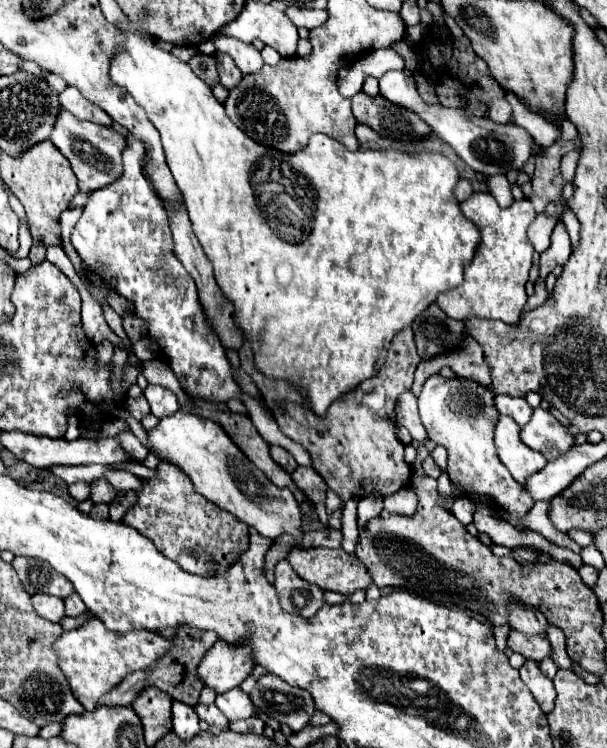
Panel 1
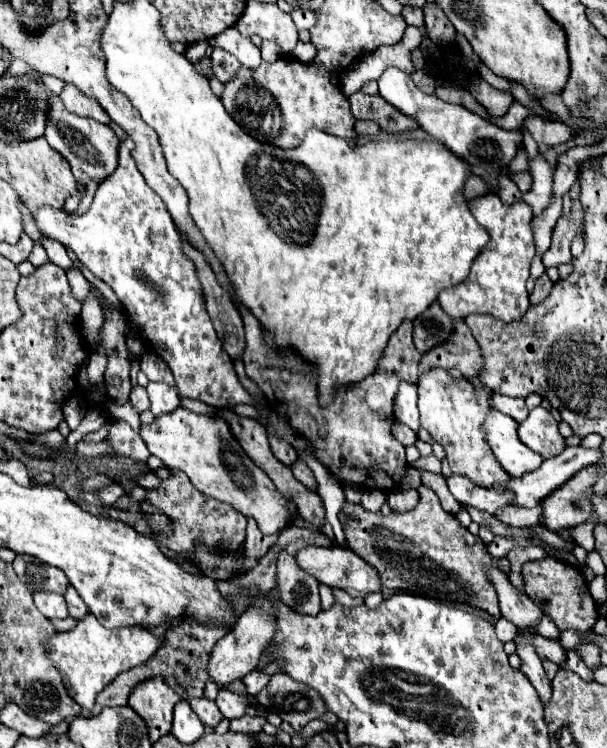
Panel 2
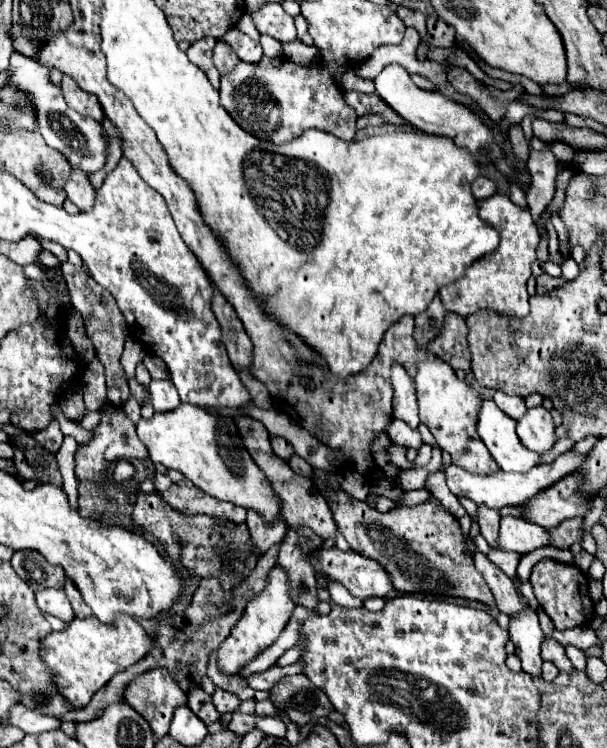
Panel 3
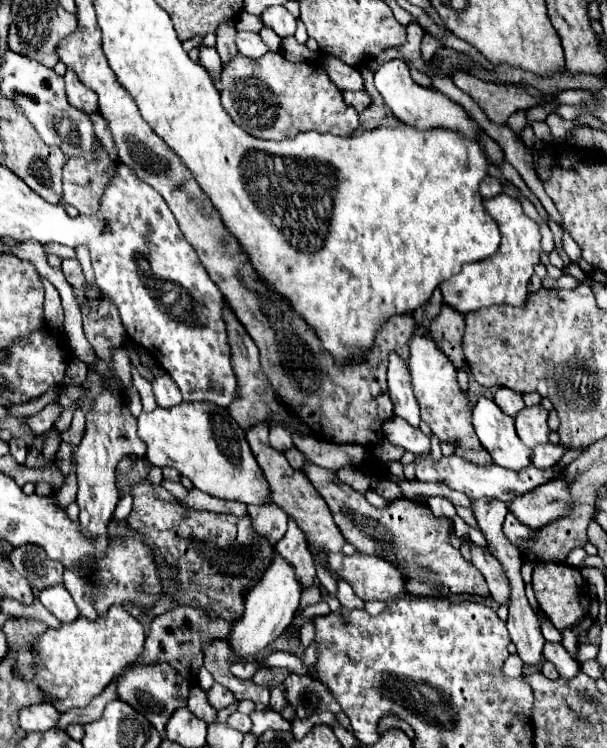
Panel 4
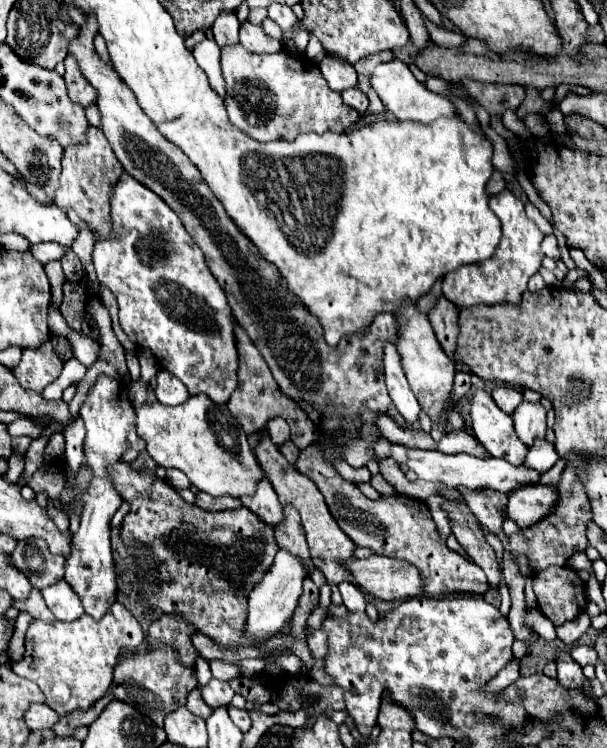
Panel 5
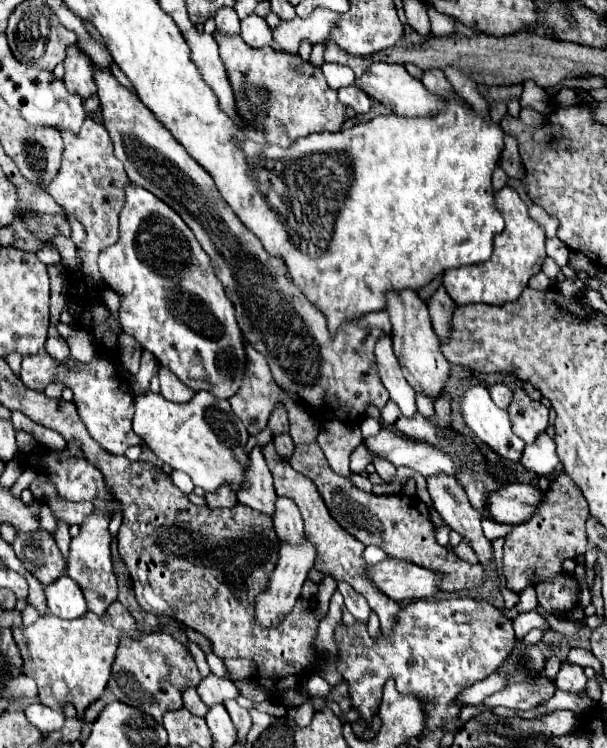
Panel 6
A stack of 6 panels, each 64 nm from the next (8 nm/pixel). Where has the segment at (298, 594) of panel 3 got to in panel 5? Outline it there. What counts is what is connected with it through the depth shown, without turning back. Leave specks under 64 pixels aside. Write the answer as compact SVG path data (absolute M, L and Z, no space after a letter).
M284 506L284 524L280 524L280 528L276 528L276 544L298 556L304 564L304 570L306 570L306 576L310 576L314 572L314 564L310 560L310 554L308 554L308 544L306 544L306 538L304 538L304 528L300 524L300 516L296 512L296 508L292 506Z

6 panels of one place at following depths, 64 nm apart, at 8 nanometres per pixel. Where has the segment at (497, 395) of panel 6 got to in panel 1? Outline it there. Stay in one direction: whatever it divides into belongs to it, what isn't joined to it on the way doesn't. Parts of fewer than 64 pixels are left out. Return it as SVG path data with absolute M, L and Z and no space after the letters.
M498 394L496 396L496 408L500 414L514 418L518 426L526 426L530 416L532 416L532 408L528 406L528 402L524 398L512 398L506 394Z

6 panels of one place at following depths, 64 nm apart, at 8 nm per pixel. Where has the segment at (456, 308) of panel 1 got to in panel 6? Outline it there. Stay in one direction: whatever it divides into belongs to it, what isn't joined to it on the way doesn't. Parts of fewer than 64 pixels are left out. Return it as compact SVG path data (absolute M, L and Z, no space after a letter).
M510 186L502 188L500 192L494 192L494 204L498 212L502 214L506 226L500 236L494 240L494 252L492 258L482 262L482 264L472 264L472 266L460 266L454 270L444 272L444 288L448 296L456 304L506 304L514 302L520 298L522 290L528 286L528 280L540 272L542 262L546 258L544 250L544 230L528 216L528 206L520 200L518 192L512 190Z

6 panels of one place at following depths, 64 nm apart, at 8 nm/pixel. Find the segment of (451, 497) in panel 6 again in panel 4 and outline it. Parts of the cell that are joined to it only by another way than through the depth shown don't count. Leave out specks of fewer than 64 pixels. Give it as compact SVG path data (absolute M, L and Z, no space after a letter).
M472 544L470 552L472 552L472 564L486 578L492 598L500 606L504 606L504 604L508 606L510 604L510 584L508 584L508 578L504 576L504 570L500 568L500 562L486 548L478 548L476 544Z

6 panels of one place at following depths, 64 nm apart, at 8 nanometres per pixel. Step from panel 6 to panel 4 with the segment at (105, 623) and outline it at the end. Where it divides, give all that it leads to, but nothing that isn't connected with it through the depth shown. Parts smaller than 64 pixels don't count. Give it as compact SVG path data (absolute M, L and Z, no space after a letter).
M110 608L106 618L88 620L84 616L70 624L62 624L58 630L48 628L34 640L34 660L36 660L36 684L58 698L60 712L70 708L84 708L88 702L104 690L110 680L132 666L144 650L144 628L142 624L126 612L126 608Z

